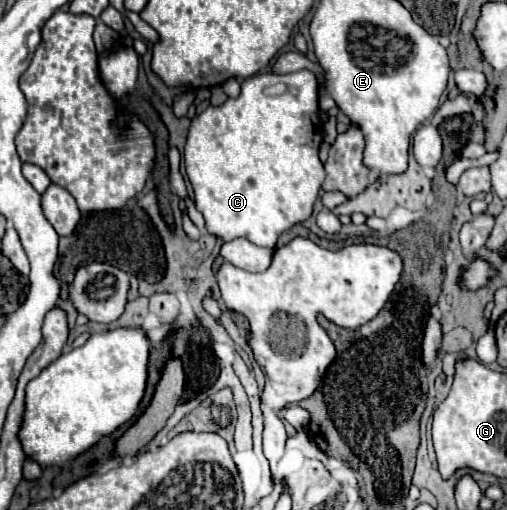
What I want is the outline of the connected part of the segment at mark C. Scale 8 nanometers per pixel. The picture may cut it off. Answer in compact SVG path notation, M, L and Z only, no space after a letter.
M308 69L284 75L264 71L248 77L236 99L196 115L184 163L208 233L224 241L244 237L254 245L274 249L280 233L306 221L312 213L326 177L318 159L320 143L318 81Z

